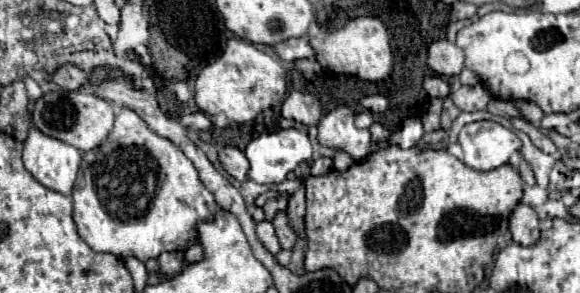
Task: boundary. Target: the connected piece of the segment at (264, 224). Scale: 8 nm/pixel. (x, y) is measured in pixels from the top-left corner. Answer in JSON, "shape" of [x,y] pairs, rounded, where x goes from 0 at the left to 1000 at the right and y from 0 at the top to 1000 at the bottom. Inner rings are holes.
{"shape":[[[448,754],[448,761],[441,761],[441,802],[445,802],[445,816],[452,823],[452,836],[455,836],[469,870],[483,857],[483,829],[479,829],[479,809],[476,809],[472,775],[469,775],[466,754]]]}

